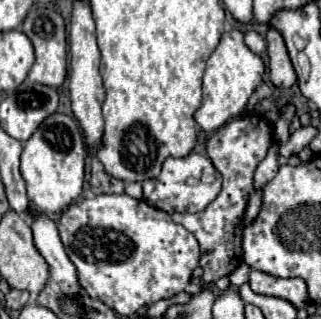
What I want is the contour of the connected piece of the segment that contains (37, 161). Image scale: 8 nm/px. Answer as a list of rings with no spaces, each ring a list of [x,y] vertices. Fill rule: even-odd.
[[[52,113],[24,143],[20,155],[20,173],[26,181],[32,205],[42,213],[60,213],[82,193],[86,145],[76,119],[64,113]]]

